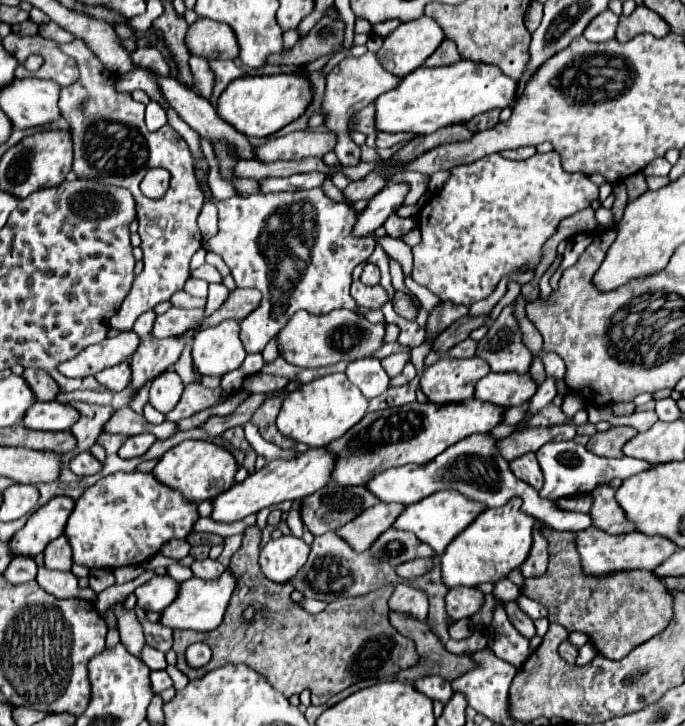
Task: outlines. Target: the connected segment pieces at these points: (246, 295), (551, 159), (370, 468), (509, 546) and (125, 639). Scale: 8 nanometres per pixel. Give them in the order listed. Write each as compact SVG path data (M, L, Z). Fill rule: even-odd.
M236 288L236 290L230 292L228 300L226 300L214 314L202 318L200 328L198 328L196 332L204 330L204 328L208 328L208 326L216 326L216 324L220 324L222 320L230 320L230 318L232 318L232 320L242 320L242 318L246 318L246 316L258 306L258 302L260 302L260 292L258 292L258 290Z
M556 152L534 154L528 160L506 160L500 154L492 154L472 164L456 166L444 188L418 212L422 242L412 248L412 278L440 300L472 306L474 302L488 298L504 274L510 274L524 264L536 268L540 262L540 248L556 232L560 220L584 210L594 198L598 198L598 186L584 174L564 172Z
M478 398L456 404L412 402L398 408L368 412L352 430L326 446L332 454L336 454L332 482L340 486L360 486L368 484L376 474L392 466L426 464L454 442L476 432L490 432L500 422L502 412L504 410L500 410L500 406L480 402Z
M512 498L500 508L486 508L478 518L448 544L440 560L442 580L448 588L476 586L482 582L498 582L506 578L514 568L522 566L532 548L532 530L536 520L520 510L520 498Z
M116 606L114 610L116 618L118 618L118 632L120 632L120 640L122 644L132 652L140 656L140 650L144 646L144 634L142 634L142 626L136 620L134 610L124 610L122 606Z

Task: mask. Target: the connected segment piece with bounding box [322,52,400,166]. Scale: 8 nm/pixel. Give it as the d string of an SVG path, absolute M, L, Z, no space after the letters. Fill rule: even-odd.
M366 52L360 58L354 56L346 56L338 66L334 66L334 70L326 76L326 90L324 90L324 100L322 100L322 110L324 110L324 126L332 128L334 132L338 132L338 146L334 148L340 164L346 166L358 166L360 164L360 146L350 138L344 136L350 118L354 116L354 112L366 108L368 104L372 104L380 94L396 88L400 82L400 78L396 78L394 74L386 72L376 54L374 52ZM352 156L352 158L350 158Z

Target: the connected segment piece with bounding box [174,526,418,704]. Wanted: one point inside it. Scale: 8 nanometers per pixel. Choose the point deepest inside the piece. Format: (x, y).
(351, 640)

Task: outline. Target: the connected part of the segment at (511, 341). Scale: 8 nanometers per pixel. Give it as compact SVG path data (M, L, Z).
M506 306L492 322L488 334L478 342L476 356L486 360L494 372L528 372L532 354L520 340L520 328L512 306Z

